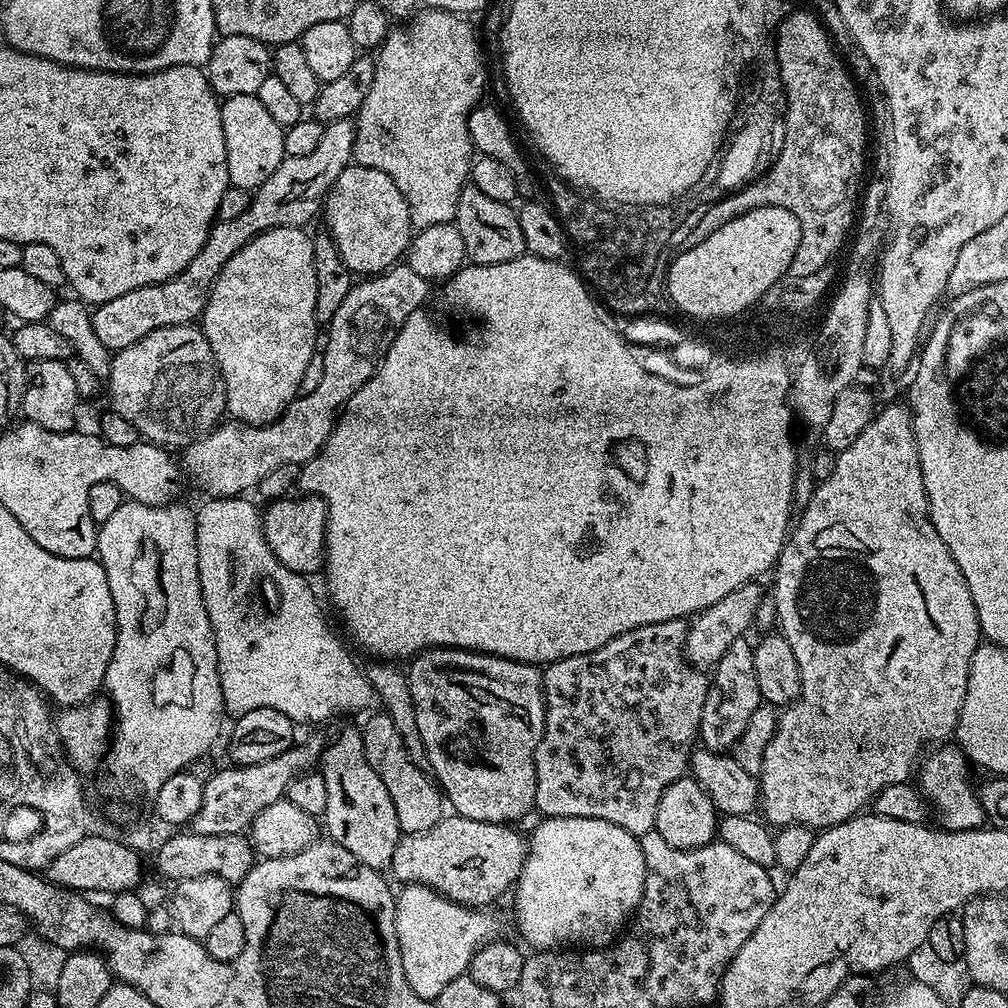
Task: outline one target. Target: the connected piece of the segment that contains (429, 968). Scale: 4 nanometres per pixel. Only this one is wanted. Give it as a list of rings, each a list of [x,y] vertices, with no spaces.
[[[405,884],[396,896],[396,933],[398,946],[402,954],[402,970],[406,974],[406,982],[410,982],[410,990],[418,994],[418,998],[436,1001],[438,994],[454,982],[454,978],[465,975],[474,958],[474,954],[481,946],[493,939],[496,928],[494,921],[484,910],[473,910],[456,904],[453,900],[421,884]]]

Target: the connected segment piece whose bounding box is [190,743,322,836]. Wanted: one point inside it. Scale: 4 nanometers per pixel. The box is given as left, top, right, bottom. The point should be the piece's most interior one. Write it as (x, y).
(231, 799)

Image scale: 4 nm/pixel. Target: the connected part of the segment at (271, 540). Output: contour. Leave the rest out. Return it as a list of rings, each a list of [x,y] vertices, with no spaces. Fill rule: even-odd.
[[[319,494],[313,495],[311,498],[300,498],[304,500],[292,500],[293,498],[281,498],[271,501],[262,512],[262,527],[264,529],[264,537],[270,546],[270,550],[274,554],[274,558],[278,558],[278,562],[282,562],[282,566],[288,567],[298,574],[311,577],[311,572],[319,573],[324,567],[324,528],[328,525],[328,507]]]

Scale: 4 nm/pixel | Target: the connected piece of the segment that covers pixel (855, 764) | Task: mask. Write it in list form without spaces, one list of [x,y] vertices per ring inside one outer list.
[[[907,403],[888,404],[885,408],[883,405],[868,423],[866,430],[862,430],[862,434],[858,434],[858,438],[854,438],[846,450],[839,452],[835,460],[832,473],[817,483],[810,502],[803,505],[801,512],[804,513],[801,516],[799,513],[774,569],[776,581],[772,584],[770,596],[775,603],[779,631],[786,642],[790,642],[794,658],[798,658],[800,696],[779,713],[776,733],[774,738],[770,738],[770,746],[766,746],[766,758],[762,758],[762,770],[758,777],[758,804],[762,812],[764,808],[763,819],[772,826],[800,825],[813,830],[833,828],[835,824],[863,813],[867,809],[864,807],[867,804],[869,807],[886,786],[905,783],[912,767],[913,772],[917,767],[916,755],[919,754],[920,747],[931,740],[947,741],[955,733],[956,724],[960,721],[962,702],[966,698],[970,662],[976,648],[982,643],[974,598],[970,598],[970,586],[966,586],[966,578],[962,570],[958,570],[958,562],[954,562],[946,542],[942,542],[934,522],[928,516],[926,486],[922,482],[922,466],[918,462],[911,407]]]

